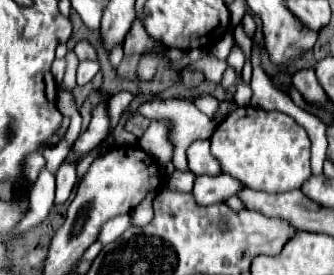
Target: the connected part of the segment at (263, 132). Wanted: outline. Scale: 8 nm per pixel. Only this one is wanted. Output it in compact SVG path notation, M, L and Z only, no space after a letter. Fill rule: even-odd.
M239 108L229 114L211 136L211 154L225 166L225 174L241 180L247 188L263 192L287 192L301 188L311 174L309 136L291 116L261 108Z

